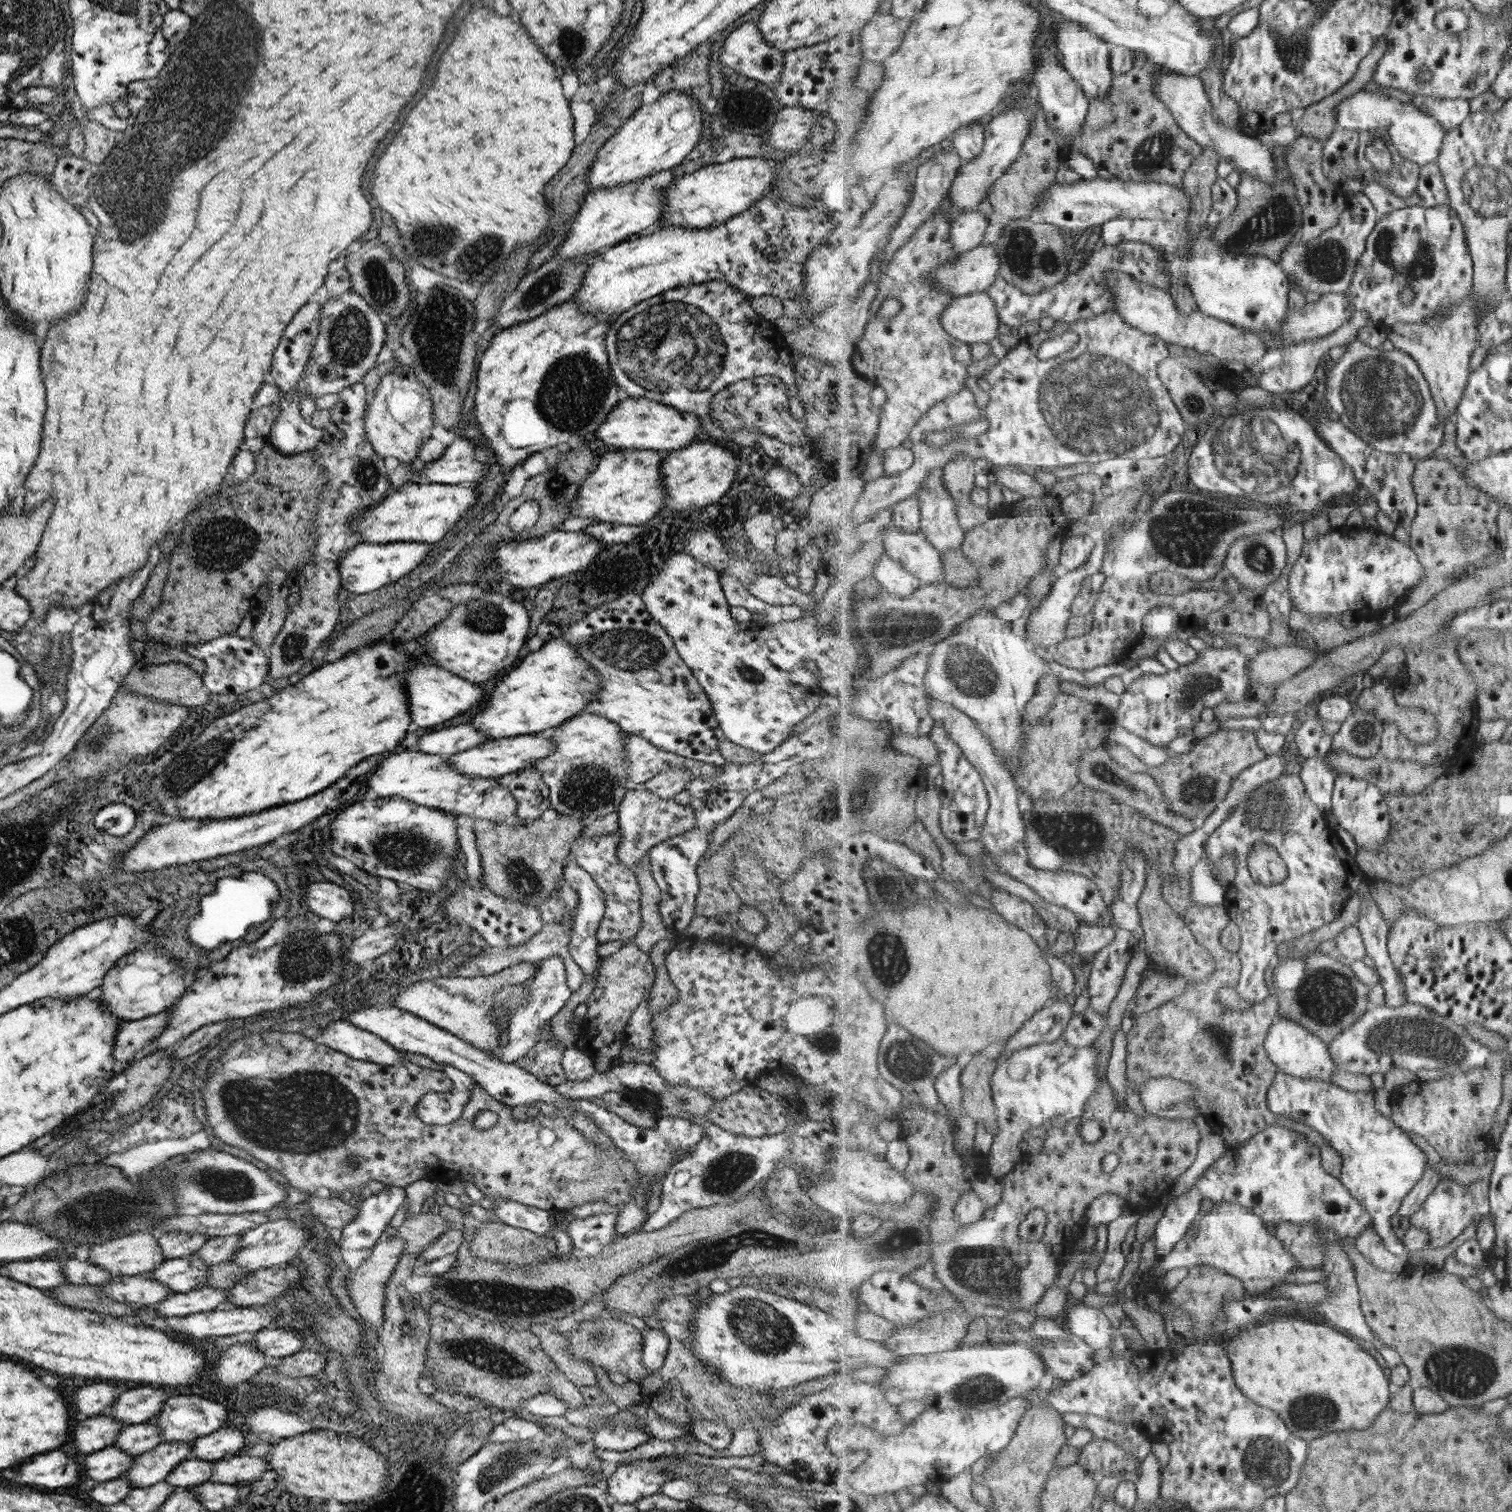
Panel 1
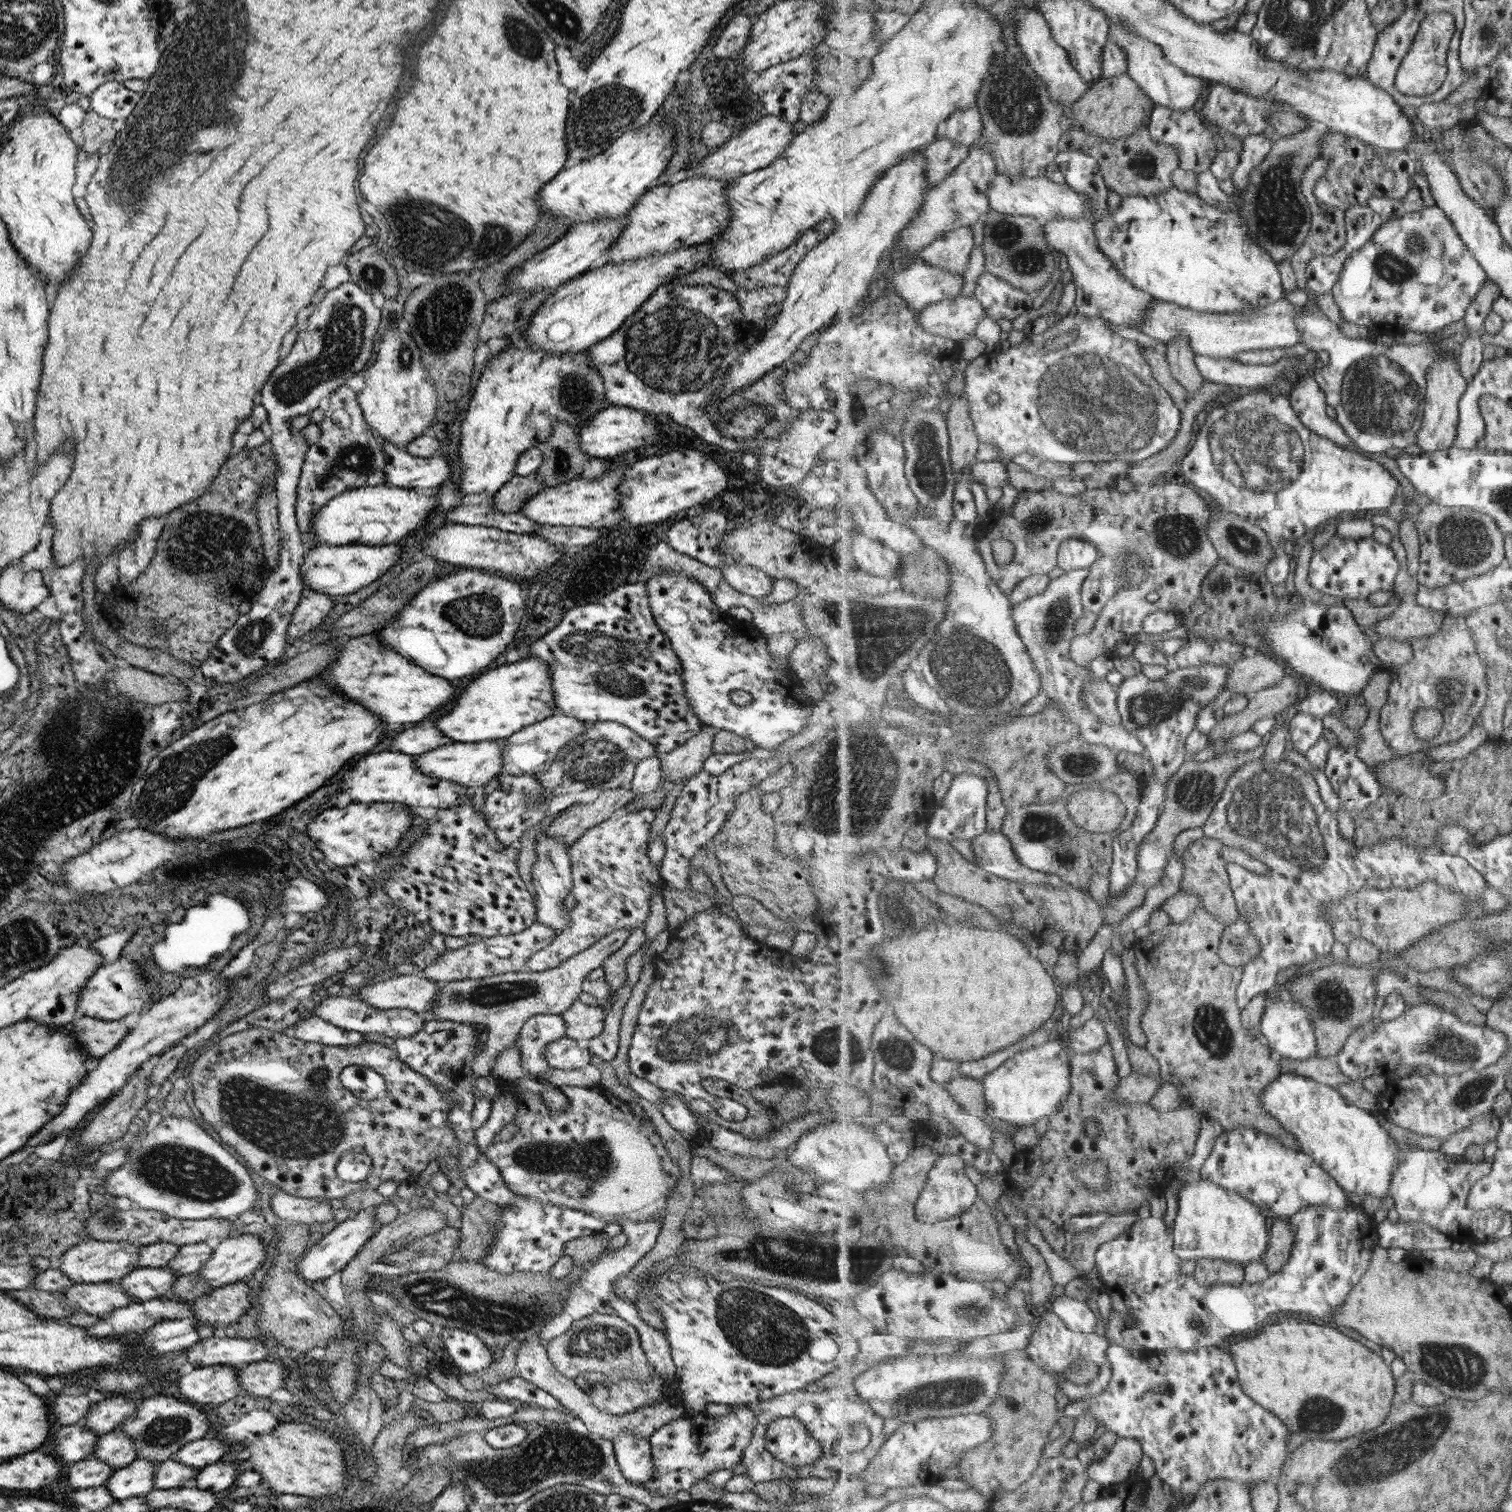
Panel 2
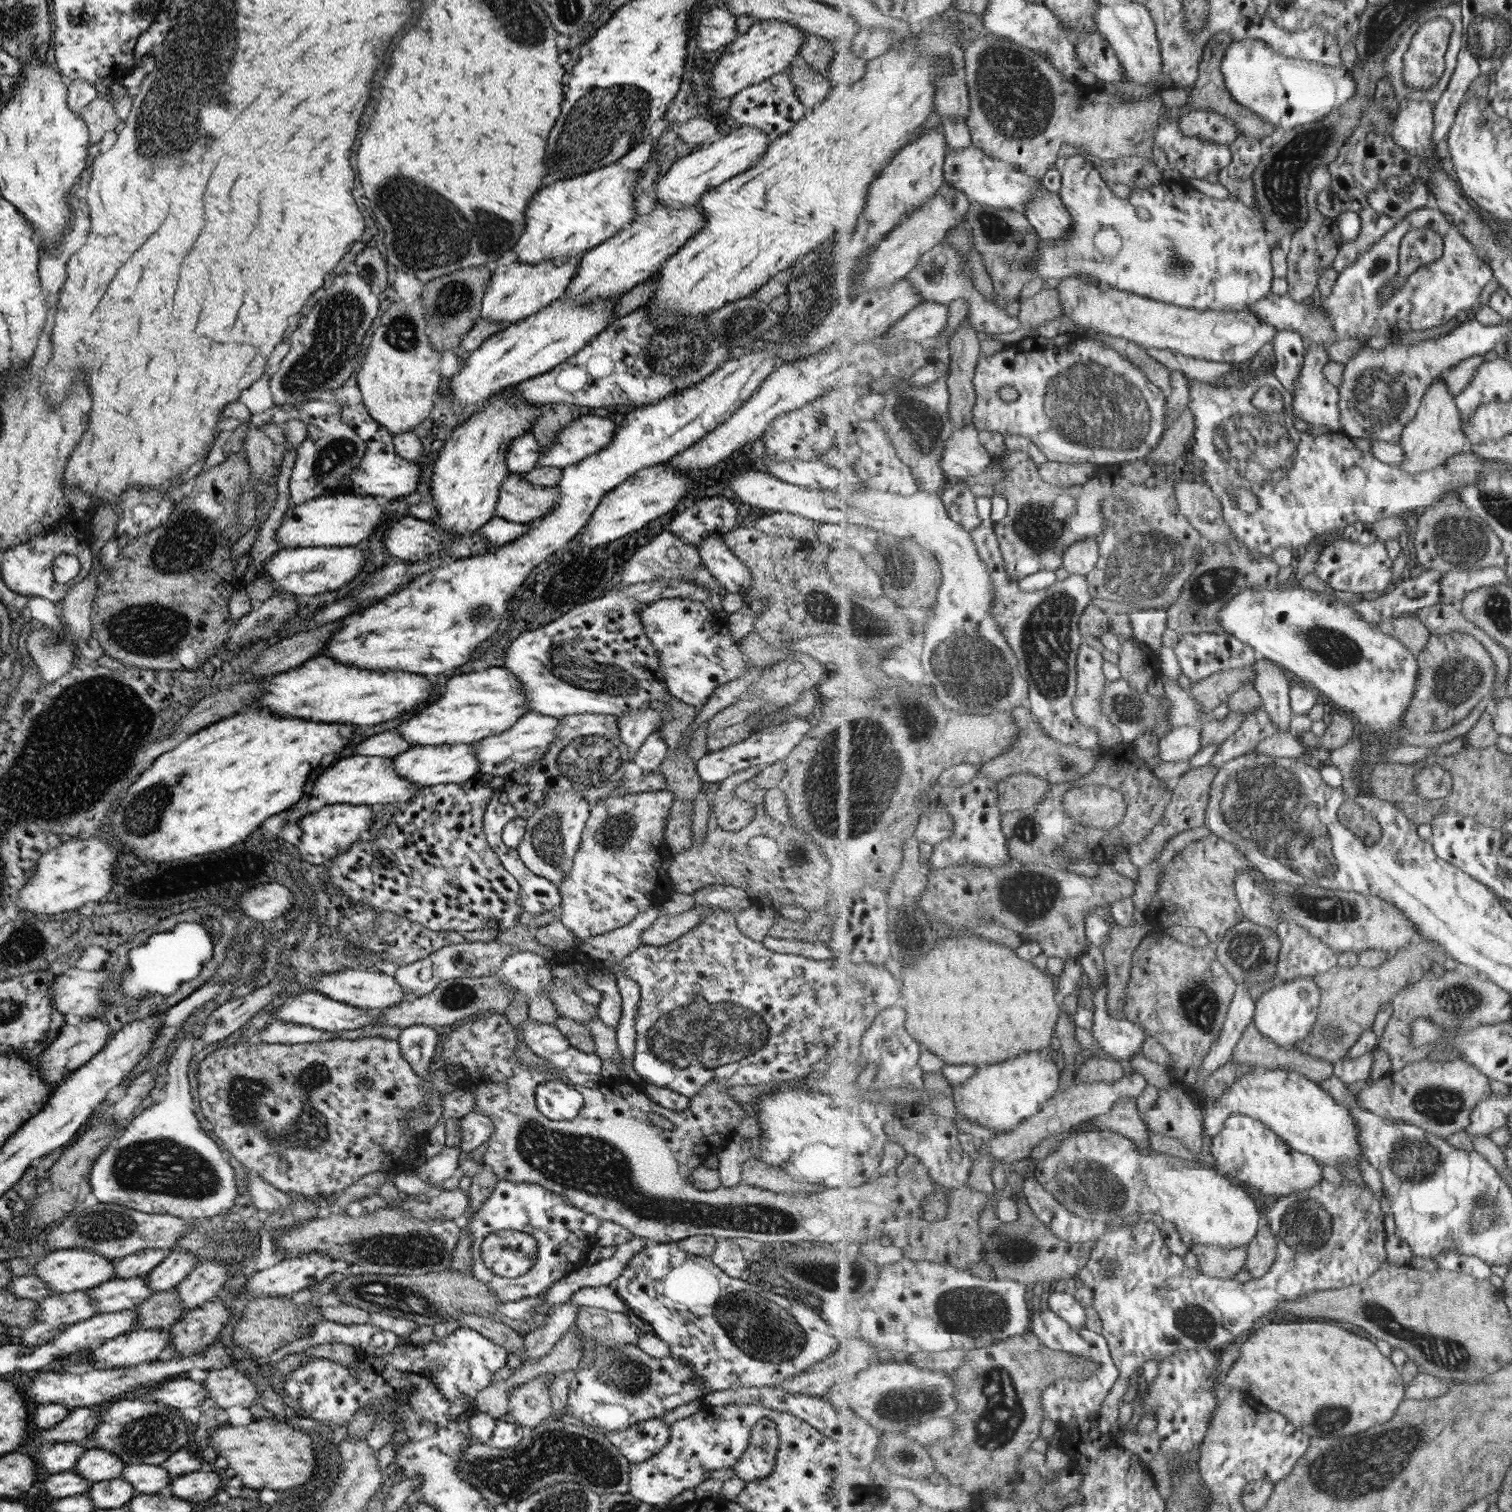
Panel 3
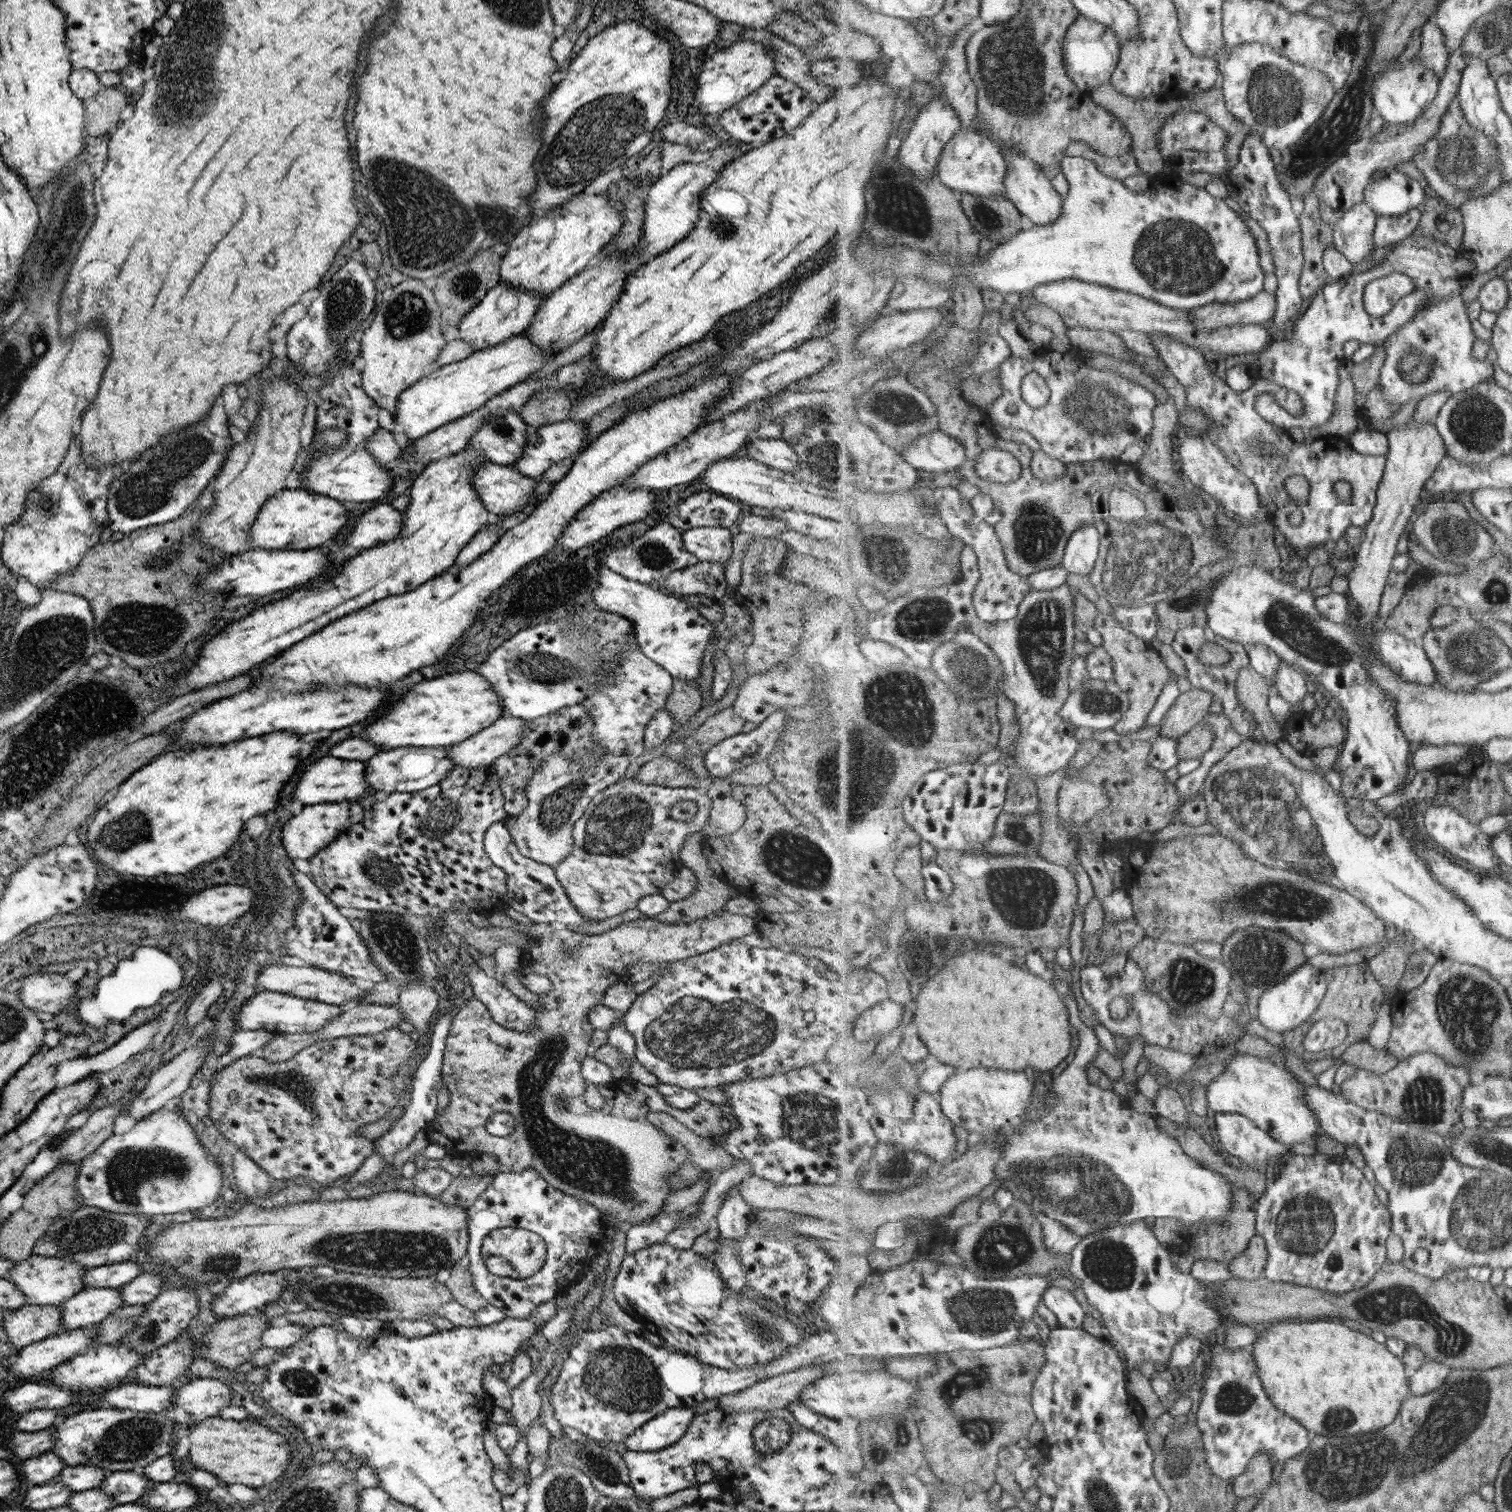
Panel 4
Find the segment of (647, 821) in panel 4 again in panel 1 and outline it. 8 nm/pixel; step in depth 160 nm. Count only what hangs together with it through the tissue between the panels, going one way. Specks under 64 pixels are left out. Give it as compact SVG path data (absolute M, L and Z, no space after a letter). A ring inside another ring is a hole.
M618 832L613 835L602 835L594 842L583 840L572 858L575 866L579 866L601 890L604 898L604 913L595 929L595 940L599 944L631 939L641 927L640 900L641 894L636 875L631 873L625 865L619 863L616 844L619 840ZM517 963L508 966L499 972L487 976L474 976L473 978L433 978L427 982L415 982L403 990L391 1000L391 1007L399 1008L399 1011L409 1012L415 1017L426 1020L429 1024L450 1032L459 1040L468 1042L471 1046L485 1052L492 1052L499 1044L501 1030L497 1026L497 1020L493 1016L495 994L501 993L506 986L520 984L535 977L539 970L539 963Z

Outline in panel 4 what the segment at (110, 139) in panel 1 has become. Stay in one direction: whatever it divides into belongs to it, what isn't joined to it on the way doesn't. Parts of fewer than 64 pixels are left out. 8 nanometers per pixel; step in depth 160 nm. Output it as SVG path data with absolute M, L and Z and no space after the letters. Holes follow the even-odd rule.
M103 87L95 96L86 99L82 104L85 135L97 137L109 133L125 104L125 96L113 87Z

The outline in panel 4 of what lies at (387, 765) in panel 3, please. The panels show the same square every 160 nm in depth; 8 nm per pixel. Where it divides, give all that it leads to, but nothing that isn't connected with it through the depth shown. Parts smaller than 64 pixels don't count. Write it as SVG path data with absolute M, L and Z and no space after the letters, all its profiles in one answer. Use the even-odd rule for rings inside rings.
M319 758L317 762L309 764L307 770L299 776L299 782L295 786L295 796L293 800L302 802L303 805L312 805L329 802L359 802L364 794L373 793L372 788L368 787L364 778L363 762L359 760L341 760L341 758Z

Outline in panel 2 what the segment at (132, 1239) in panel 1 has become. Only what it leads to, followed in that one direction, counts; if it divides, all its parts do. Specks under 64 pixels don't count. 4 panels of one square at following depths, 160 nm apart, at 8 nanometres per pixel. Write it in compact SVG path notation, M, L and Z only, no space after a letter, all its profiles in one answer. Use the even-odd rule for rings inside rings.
M84 1240L59 1256L59 1269L72 1284L116 1282L137 1267L137 1259L141 1246L125 1241Z

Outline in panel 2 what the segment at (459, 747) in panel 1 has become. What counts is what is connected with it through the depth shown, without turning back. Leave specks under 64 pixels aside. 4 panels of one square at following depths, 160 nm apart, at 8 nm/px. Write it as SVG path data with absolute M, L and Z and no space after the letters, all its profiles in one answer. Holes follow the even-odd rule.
M409 728L407 730L397 730L389 736L391 740L386 742L385 746L391 746L389 750L398 753L415 755L423 754L428 750L437 748L443 744L451 742L448 736L439 732L438 728Z

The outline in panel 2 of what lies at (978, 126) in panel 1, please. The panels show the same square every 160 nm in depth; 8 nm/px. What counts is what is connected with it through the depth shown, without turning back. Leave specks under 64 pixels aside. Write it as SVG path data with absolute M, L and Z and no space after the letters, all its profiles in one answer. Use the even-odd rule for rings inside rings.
M976 107L959 110L946 121L945 136L953 142L960 142L972 148L982 139L984 124Z

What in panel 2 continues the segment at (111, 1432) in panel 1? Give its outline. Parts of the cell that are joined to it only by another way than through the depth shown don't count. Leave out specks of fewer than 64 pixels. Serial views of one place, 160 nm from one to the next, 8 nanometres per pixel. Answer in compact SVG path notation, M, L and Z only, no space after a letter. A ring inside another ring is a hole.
M77 1423L59 1428L51 1436L49 1444L55 1450L55 1456L59 1456L61 1464L67 1466L91 1456L98 1437L98 1434Z

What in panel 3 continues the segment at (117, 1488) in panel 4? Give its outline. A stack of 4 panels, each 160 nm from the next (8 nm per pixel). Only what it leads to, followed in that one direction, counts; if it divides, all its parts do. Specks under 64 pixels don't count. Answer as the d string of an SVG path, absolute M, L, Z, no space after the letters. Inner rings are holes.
M130 1464L124 1465L120 1478L133 1487L135 1496L162 1492L175 1477L165 1472L160 1465Z

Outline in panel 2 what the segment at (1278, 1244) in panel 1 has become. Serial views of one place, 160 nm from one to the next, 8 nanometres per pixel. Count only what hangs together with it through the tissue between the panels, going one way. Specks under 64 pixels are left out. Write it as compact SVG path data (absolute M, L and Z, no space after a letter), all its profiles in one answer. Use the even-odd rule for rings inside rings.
M1210 1180L1182 1183L1178 1192L1178 1215L1173 1224L1174 1253L1181 1260L1198 1262L1203 1258L1223 1259L1239 1264L1263 1260L1270 1243L1267 1223L1272 1219L1259 1212L1259 1206Z

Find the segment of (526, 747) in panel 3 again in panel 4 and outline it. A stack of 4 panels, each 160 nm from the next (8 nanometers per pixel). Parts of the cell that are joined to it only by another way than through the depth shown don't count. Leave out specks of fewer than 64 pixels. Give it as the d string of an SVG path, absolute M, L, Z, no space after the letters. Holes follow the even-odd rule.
M501 716L473 736L451 744L448 755L455 767L477 768L492 762L520 743L528 721Z

